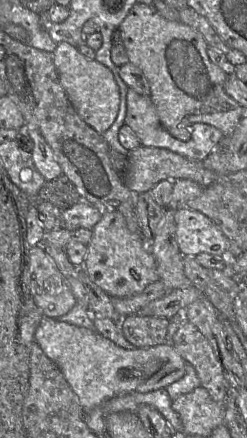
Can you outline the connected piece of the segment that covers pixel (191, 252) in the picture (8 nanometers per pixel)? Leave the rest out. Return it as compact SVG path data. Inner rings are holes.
M180 207L175 210L176 240L184 256L195 257L200 253L223 256L229 250L229 240L219 226L201 212Z

